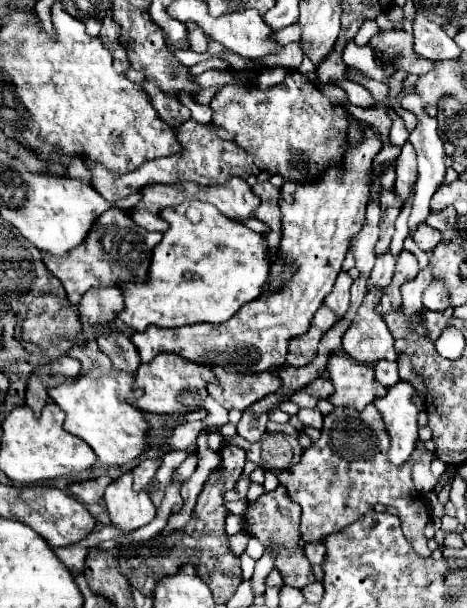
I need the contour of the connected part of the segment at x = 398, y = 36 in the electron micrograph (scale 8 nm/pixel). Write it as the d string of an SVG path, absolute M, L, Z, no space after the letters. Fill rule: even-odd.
M396 29L382 31L378 37L374 37L370 41L370 45L376 49L376 55L378 55L378 51L382 53L384 61L390 55L396 57L398 59L398 67L406 69L408 73L424 75L436 65L434 61L418 57L414 53L414 37L412 37L412 33L406 33L406 31L396 31Z

